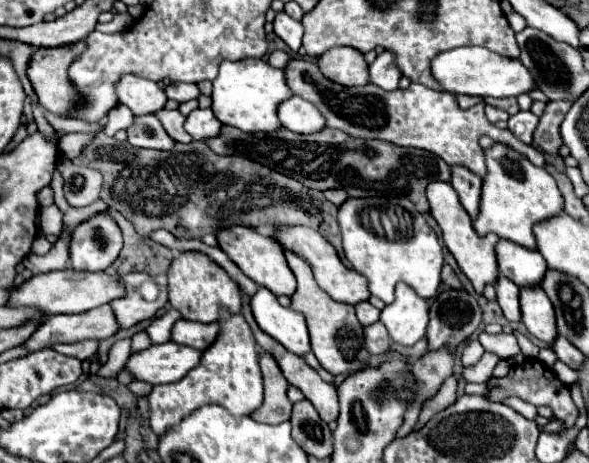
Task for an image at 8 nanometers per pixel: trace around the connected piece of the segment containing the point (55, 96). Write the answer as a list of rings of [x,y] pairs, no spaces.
[[[63,45],[53,49],[35,49],[27,77],[37,93],[39,103],[57,115],[67,115],[67,111],[75,105],[75,91],[67,83],[67,67],[71,59],[75,59],[75,47]]]

